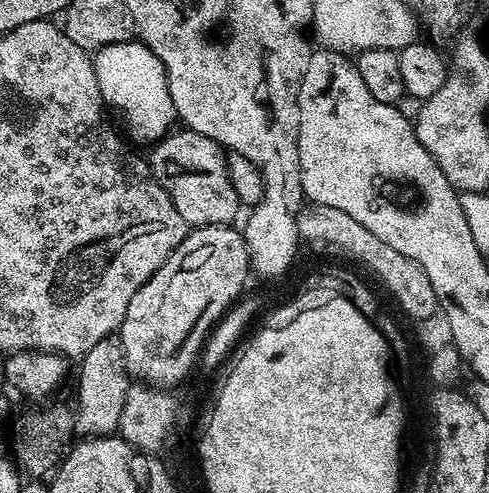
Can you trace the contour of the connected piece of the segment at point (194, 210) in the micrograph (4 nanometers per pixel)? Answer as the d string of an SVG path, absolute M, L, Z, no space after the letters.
M171 130L153 145L148 155L150 173L162 189L172 198L172 206L180 210L187 226L203 224L230 224L240 211L236 190L228 178L227 153L207 136L189 130Z

